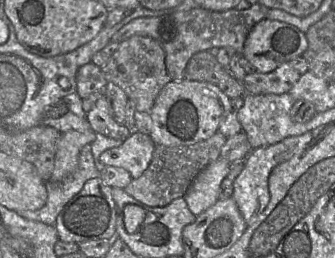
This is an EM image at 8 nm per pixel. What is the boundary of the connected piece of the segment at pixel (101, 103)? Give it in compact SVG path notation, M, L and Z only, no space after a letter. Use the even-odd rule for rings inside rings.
M105 95L98 99L94 107L86 114L86 118L95 133L106 137L124 141L131 134L125 125L113 119L111 106Z

